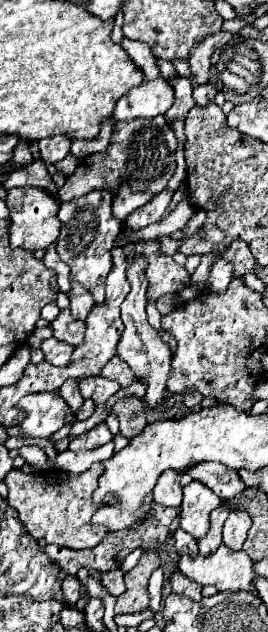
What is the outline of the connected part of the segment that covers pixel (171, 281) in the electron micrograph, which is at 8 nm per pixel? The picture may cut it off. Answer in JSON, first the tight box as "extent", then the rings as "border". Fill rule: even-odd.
{"extent":[123,241,189,301],"border":[[[143,241],[143,243],[127,243],[123,245],[127,267],[133,265],[135,255],[141,255],[149,261],[145,269],[147,277],[147,299],[157,301],[163,295],[179,295],[185,287],[189,287],[189,273],[183,265],[177,265],[173,257],[161,253],[159,241]]]}

